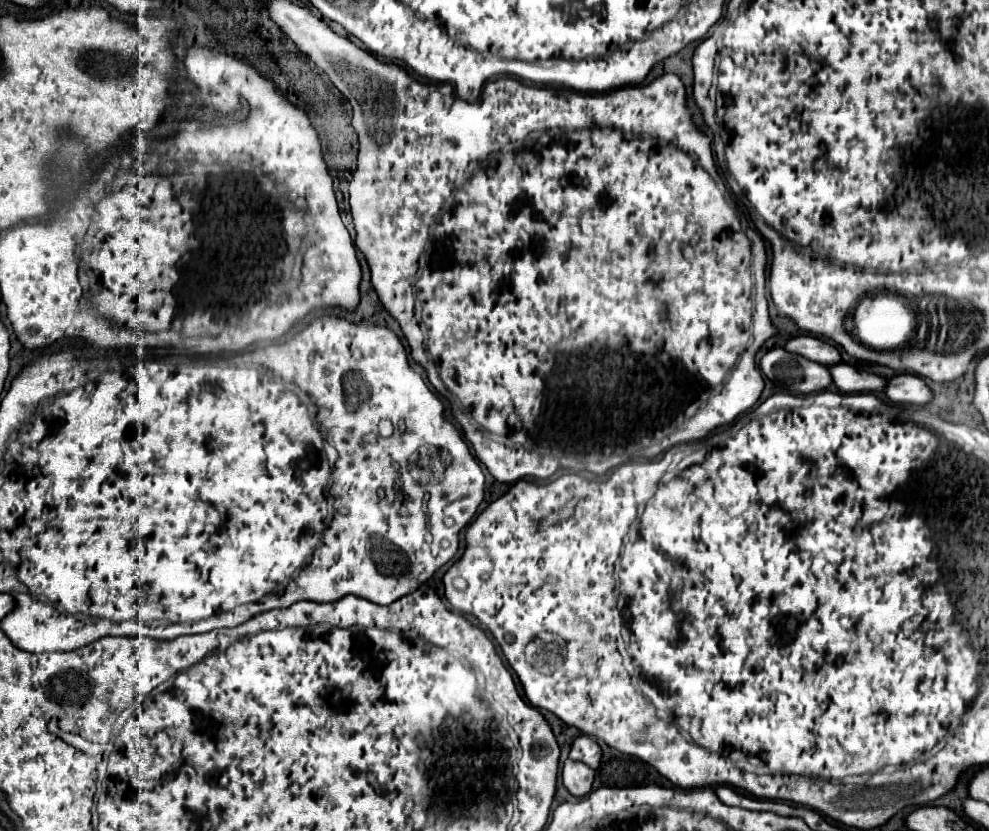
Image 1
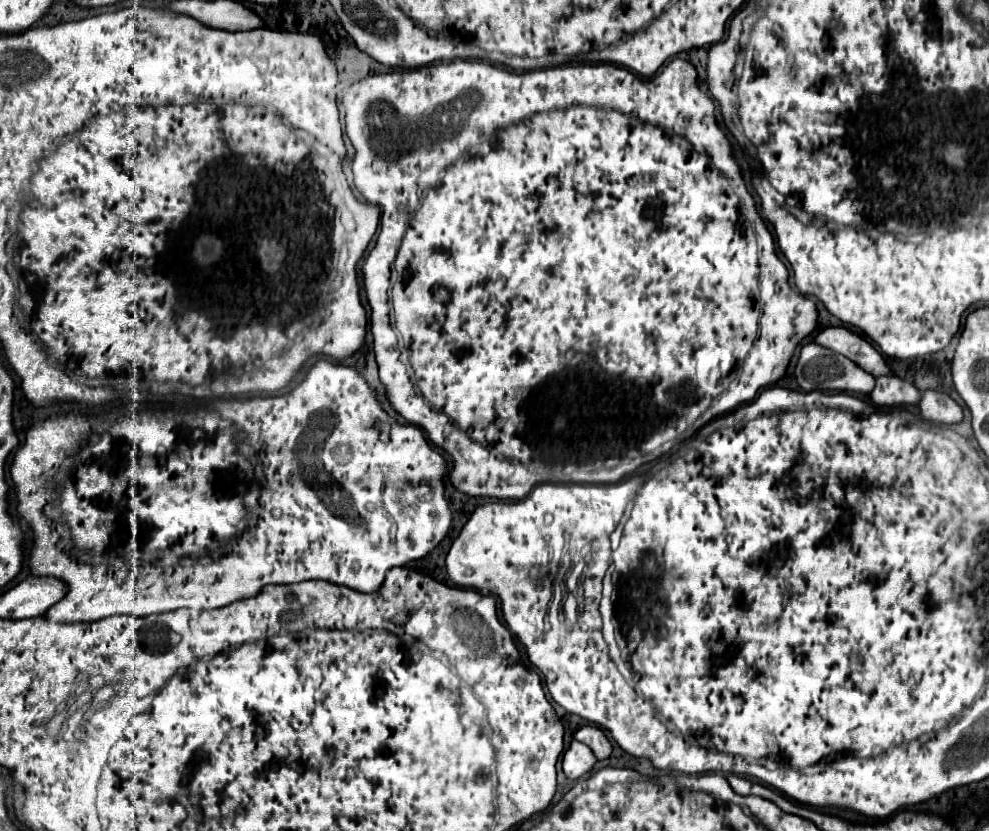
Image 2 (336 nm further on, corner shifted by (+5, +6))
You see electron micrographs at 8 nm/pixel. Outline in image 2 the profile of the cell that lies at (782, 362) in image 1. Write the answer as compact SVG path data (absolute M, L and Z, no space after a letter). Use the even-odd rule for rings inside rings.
M807 344L801 348L801 356L799 356L799 362L795 366L795 378L797 378L797 384L803 388L803 390L835 390L835 392L843 392L847 388L855 388L857 386L857 394L867 394L873 390L873 384L875 384L875 378L865 372L863 368L859 368L857 364L853 364L849 358L829 350L829 348L823 348L821 344Z

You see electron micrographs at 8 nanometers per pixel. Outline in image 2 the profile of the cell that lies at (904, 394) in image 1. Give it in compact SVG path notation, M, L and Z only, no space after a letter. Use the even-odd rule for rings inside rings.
M935 390L923 392L919 410L923 418L937 422L937 424L959 424L963 420L961 406L949 394L935 392Z

